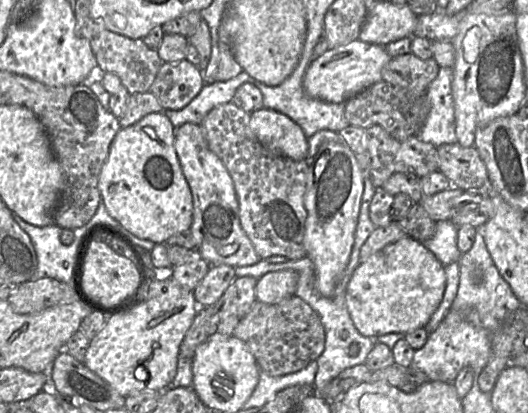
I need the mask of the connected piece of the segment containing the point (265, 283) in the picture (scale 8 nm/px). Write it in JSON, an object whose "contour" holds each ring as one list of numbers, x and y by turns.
{"contour":[[294,270,269,272,260,277,256,284,256,301,276,304,295,294,299,274]]}

